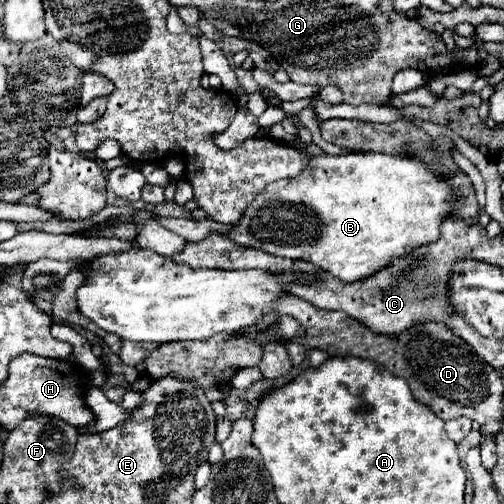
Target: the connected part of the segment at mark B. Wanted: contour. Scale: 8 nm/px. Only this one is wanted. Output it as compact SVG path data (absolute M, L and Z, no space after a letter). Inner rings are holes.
M372 152L342 156L320 154L308 158L310 162L298 176L270 182L264 192L256 194L240 222L228 232L228 238L268 254L312 262L340 282L356 282L372 276L378 268L384 268L394 256L404 256L414 252L420 244L434 242L440 234L440 222L450 216L452 188L448 188L444 180L436 180L436 176L432 176L416 158Z

